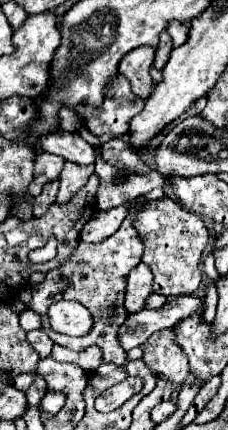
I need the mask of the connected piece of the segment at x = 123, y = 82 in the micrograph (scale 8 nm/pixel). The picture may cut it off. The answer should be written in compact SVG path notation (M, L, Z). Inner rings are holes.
M119 73L105 89L105 103L101 107L77 107L77 113L85 121L85 127L105 143L129 131L129 121L141 111L143 103L141 97L133 95L129 81Z

